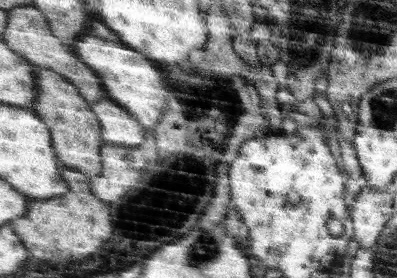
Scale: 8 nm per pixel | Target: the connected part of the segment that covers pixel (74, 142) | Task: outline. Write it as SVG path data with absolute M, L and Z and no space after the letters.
M36 65L36 73L37 82L39 82L38 100L32 104L31 108L50 125L55 148L59 152L59 160L63 166L86 173L92 178L102 176L104 172L103 146L106 146L107 142L104 140L100 117L92 109L93 103L84 97L80 87L58 71Z

